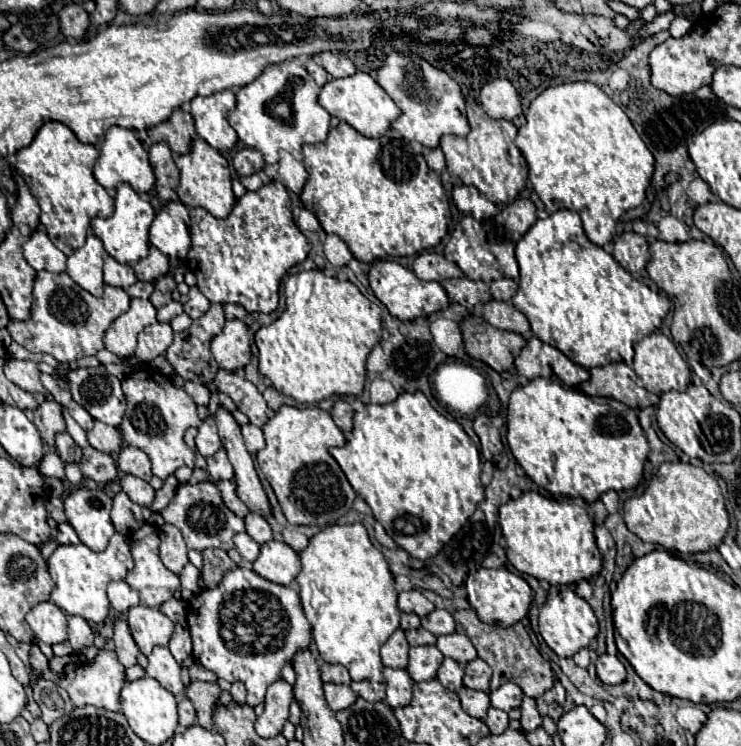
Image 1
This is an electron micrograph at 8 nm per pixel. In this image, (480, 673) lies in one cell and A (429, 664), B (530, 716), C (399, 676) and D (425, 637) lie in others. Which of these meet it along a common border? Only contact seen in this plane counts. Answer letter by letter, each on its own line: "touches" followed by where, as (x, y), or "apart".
A: apart
B: apart
C: apart
D: apart

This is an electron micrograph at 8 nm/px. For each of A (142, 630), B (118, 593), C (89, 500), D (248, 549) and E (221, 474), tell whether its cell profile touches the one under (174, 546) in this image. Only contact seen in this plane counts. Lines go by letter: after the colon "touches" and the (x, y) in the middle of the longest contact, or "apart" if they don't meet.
A: apart
B: apart
C: apart
D: apart
E: apart

